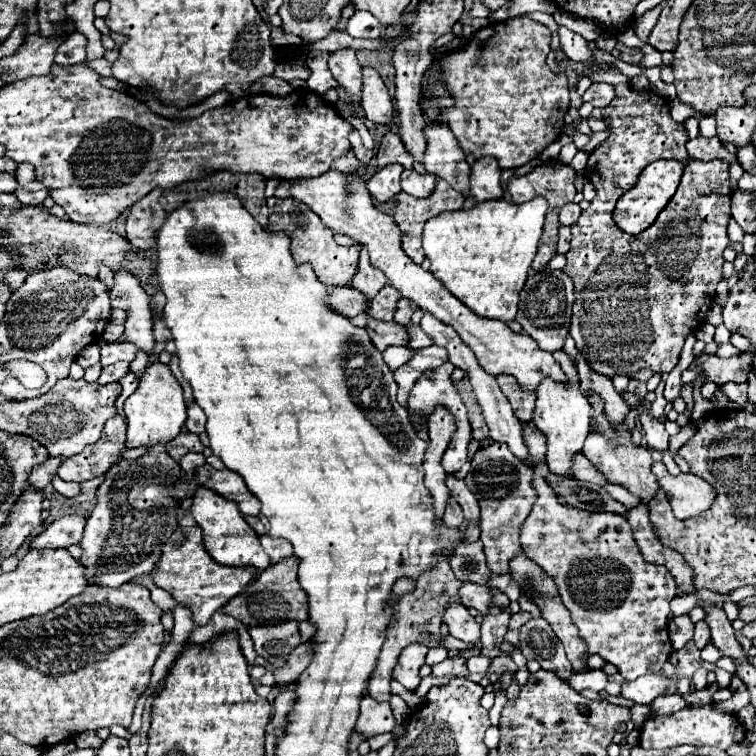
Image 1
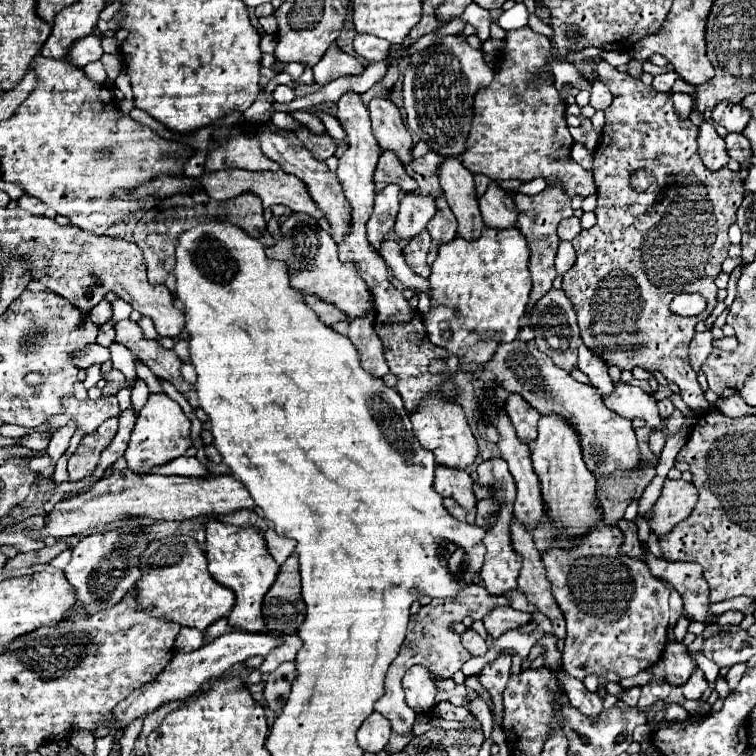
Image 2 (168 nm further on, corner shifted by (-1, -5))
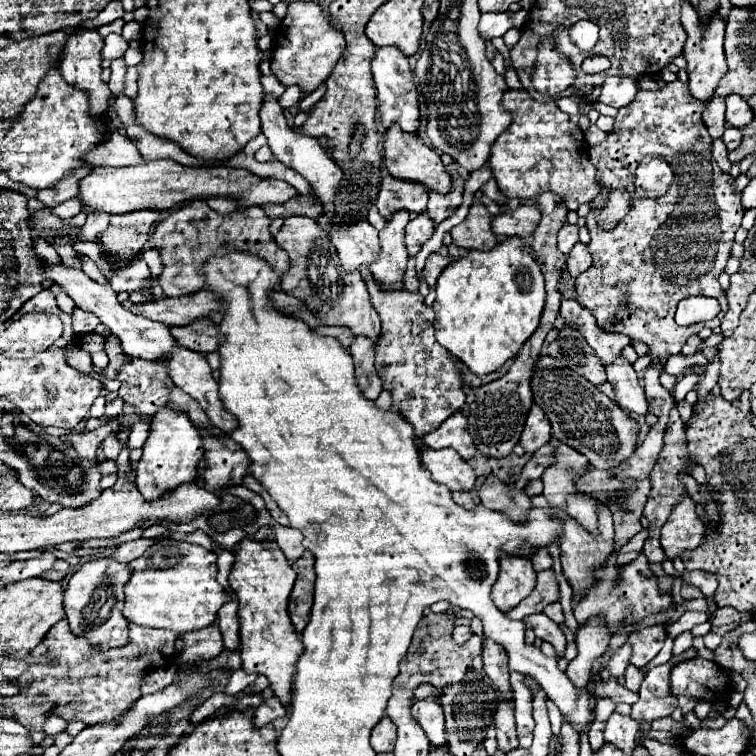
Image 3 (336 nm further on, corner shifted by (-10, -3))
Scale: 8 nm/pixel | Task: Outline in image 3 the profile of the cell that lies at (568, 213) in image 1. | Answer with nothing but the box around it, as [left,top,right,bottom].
[557,225,579,257]

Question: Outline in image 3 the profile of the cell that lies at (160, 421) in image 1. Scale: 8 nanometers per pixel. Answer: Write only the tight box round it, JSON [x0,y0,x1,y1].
[137,409,203,501]

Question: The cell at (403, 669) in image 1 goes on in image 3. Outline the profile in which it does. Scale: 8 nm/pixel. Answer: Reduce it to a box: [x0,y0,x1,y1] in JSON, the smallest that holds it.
[411,697,445,747]

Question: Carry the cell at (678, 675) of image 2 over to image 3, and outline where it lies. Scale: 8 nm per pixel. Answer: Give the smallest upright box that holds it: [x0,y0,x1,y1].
[671,657,735,703]

